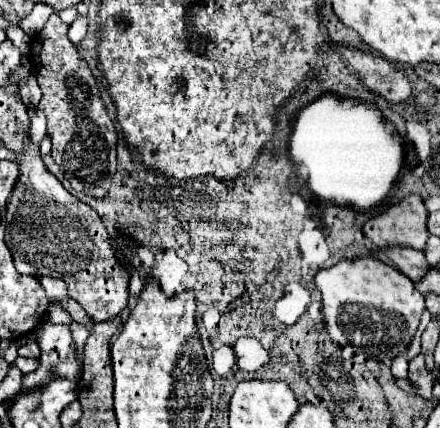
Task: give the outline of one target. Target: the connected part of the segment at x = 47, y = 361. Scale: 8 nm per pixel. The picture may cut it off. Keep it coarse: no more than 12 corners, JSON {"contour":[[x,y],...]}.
{"contour":[[67,326],[37,328],[41,364],[23,374],[23,388],[55,376],[81,378],[77,348]]}

